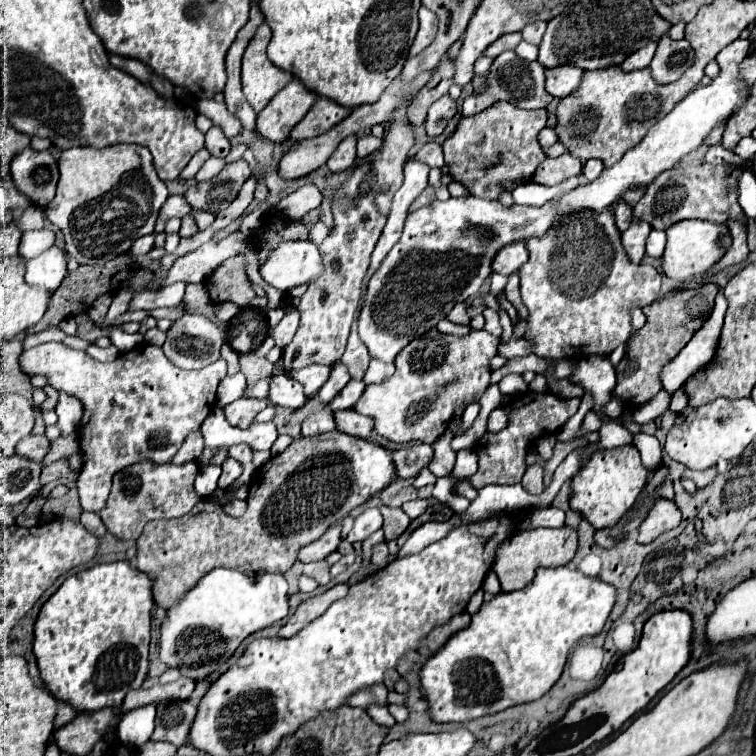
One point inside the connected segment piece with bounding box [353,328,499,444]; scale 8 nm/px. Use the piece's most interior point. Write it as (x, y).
(437, 372)

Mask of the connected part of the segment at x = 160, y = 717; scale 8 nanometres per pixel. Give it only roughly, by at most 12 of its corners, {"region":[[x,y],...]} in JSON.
{"region":[[189,700],[157,704],[151,740],[187,744],[197,708]]}

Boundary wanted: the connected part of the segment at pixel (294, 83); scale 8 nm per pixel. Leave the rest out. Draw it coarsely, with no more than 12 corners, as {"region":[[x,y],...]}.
{"region":[[293,78],[257,114],[275,144],[309,112],[317,94]]}

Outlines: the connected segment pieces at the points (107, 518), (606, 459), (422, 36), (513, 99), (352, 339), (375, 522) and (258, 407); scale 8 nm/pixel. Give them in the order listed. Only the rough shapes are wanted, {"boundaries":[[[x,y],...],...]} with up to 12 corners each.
{"boundaries":[[[143,460],[113,476],[99,512],[107,532],[137,540],[149,520],[201,500],[197,462]],[[631,444],[597,450],[571,480],[569,506],[613,528],[647,484]],[[419,10],[419,32],[409,56],[419,54],[437,34],[437,14]],[[515,52],[499,54],[487,90],[463,100],[473,116],[505,100],[521,108],[545,108],[553,96],[543,66]],[[357,318],[343,354],[351,378],[363,378],[371,360],[367,346],[359,340]],[[367,508],[347,536],[349,542],[365,540],[383,526],[379,508]],[[239,398],[225,406],[231,426],[249,428],[265,398]]]}

